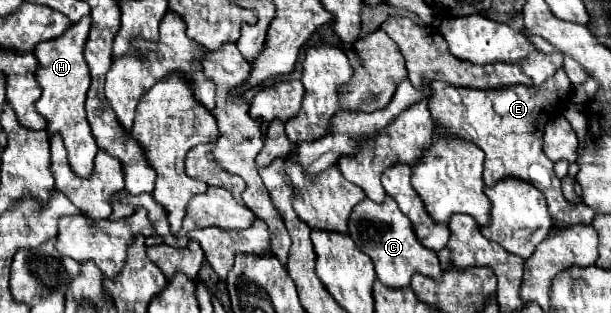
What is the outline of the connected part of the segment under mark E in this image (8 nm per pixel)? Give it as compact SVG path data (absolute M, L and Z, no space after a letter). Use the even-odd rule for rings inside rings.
M557 70L539 86L513 85L499 89L455 88L435 80L429 110L435 122L449 134L475 142L485 152L485 180L493 184L505 176L515 176L539 188L549 204L553 224L591 224L595 212L583 202L569 204L561 192L561 182L553 172L553 162L543 154L543 130L549 116L555 116L561 100L569 96L571 82L565 70Z

